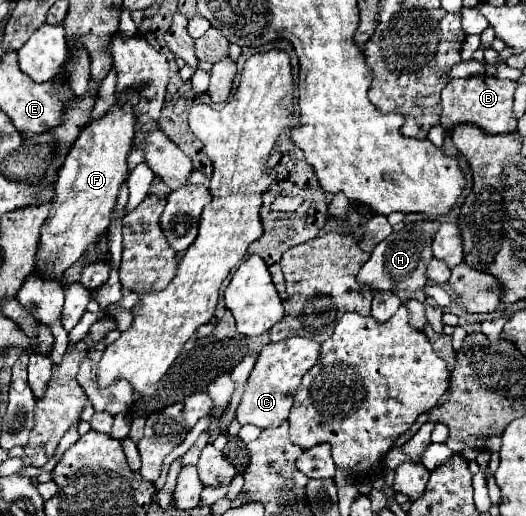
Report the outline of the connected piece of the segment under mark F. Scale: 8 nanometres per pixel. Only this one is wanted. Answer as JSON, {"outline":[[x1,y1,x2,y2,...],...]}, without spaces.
{"outline":[[132,92,132,98,124,106,114,104,114,108,104,118,100,118,100,120,92,122,88,128,84,128,80,132,80,136,76,138,76,142,72,144,72,148,70,148,70,152,68,152,62,168,58,170,54,204,52,204,52,210,50,210,50,218,42,226,42,238,40,238,40,246,38,246,38,252,36,252,36,274,40,274,42,278,46,278,46,280,58,280,72,264,76,264,78,260,82,260,86,248,100,234,104,234,108,230,118,190,120,190,122,182,128,176,126,158,130,154,134,132,136,132,136,116,132,116,132,104,138,102,136,96,138,94]]}

